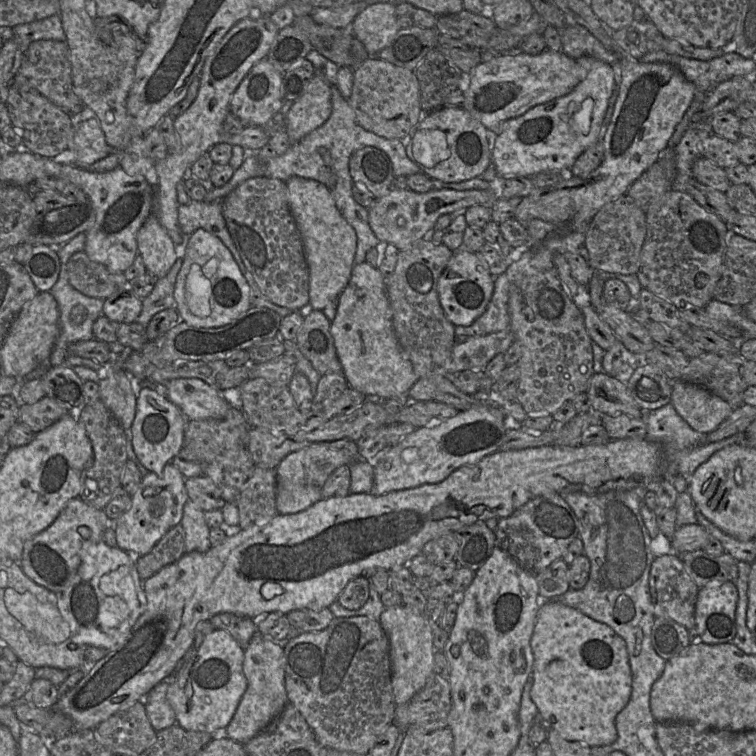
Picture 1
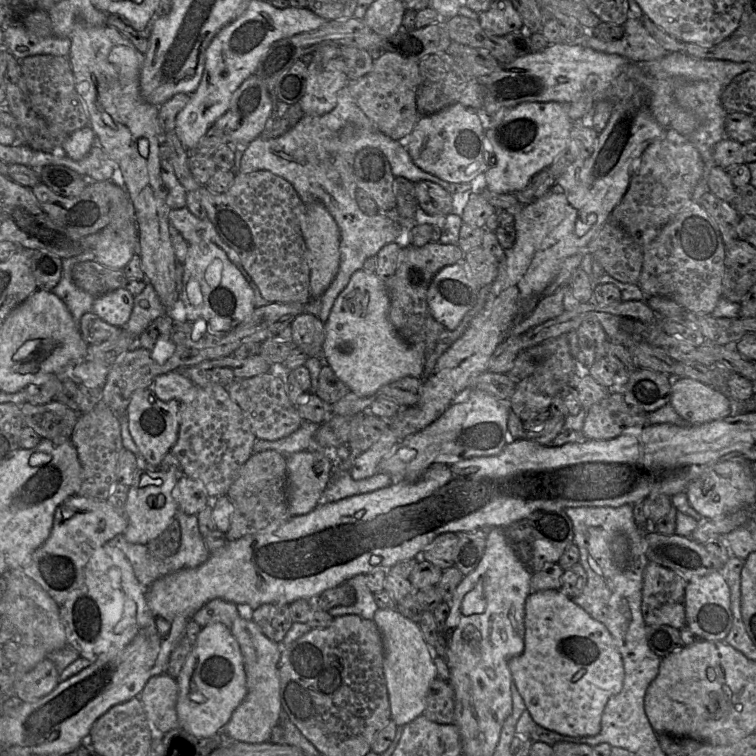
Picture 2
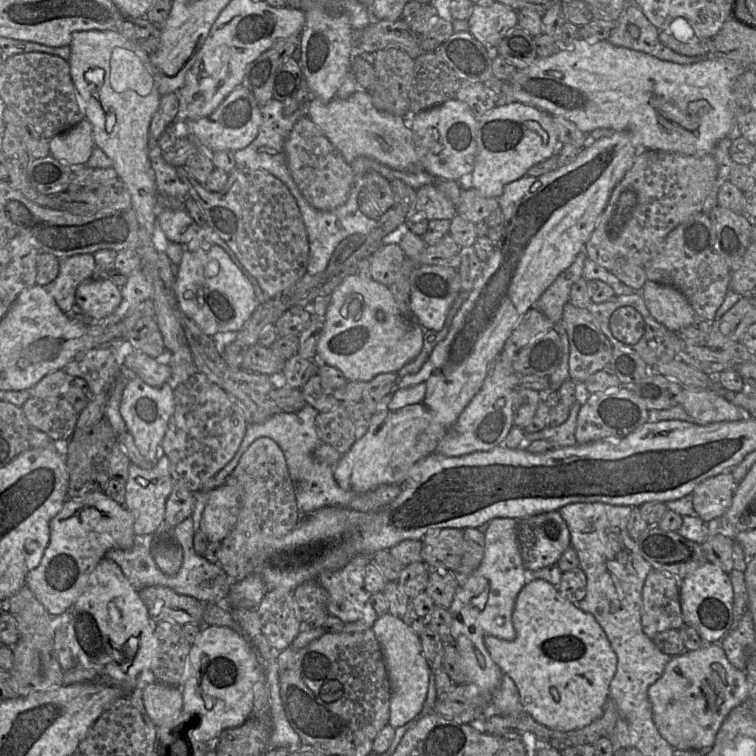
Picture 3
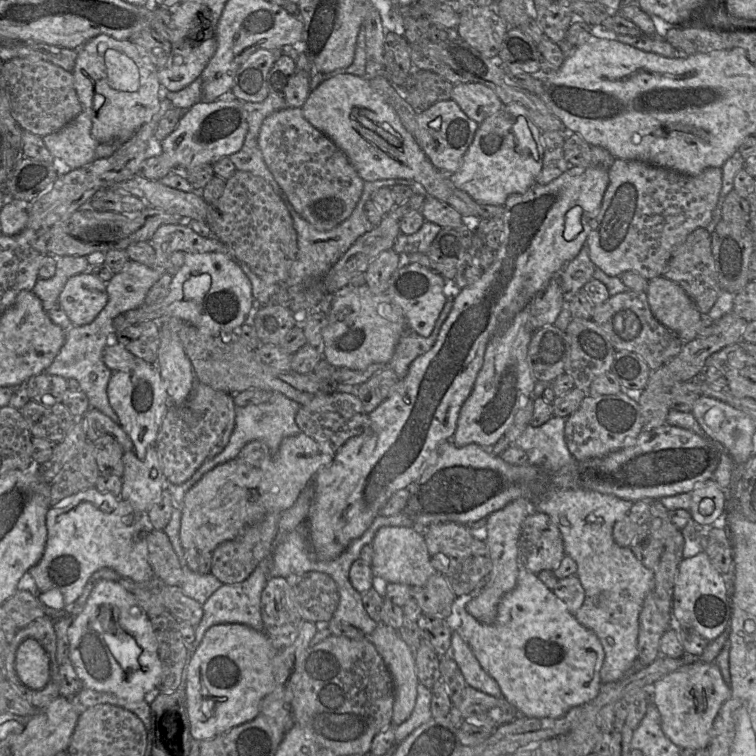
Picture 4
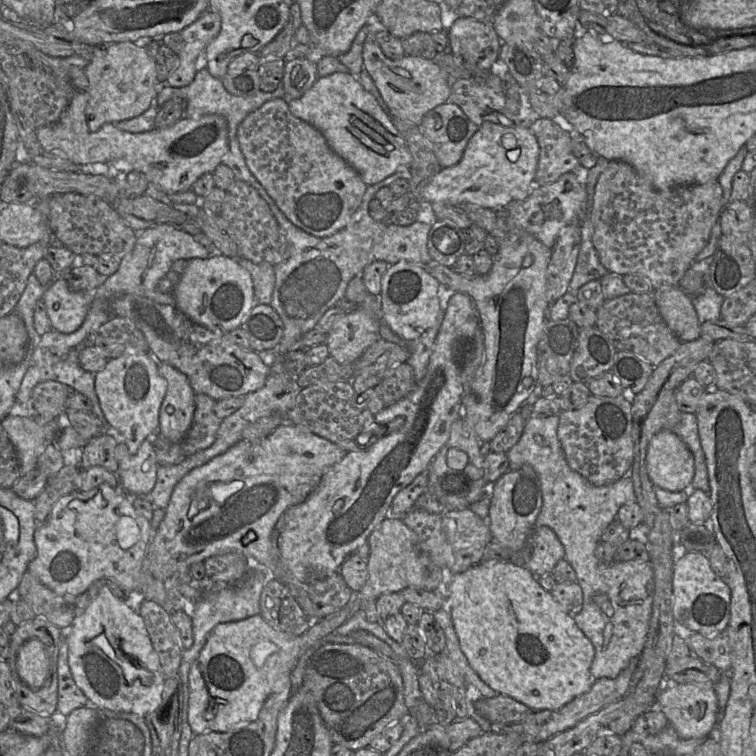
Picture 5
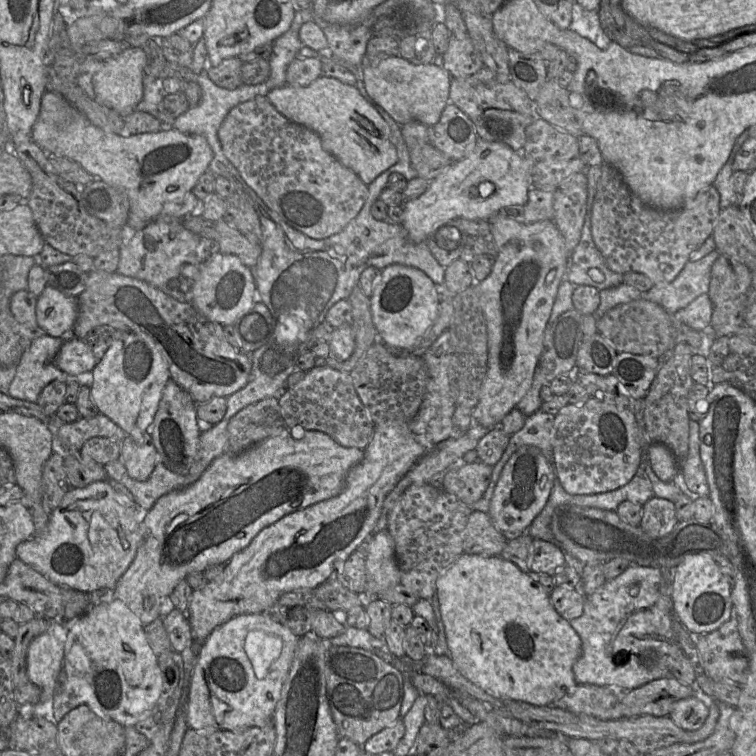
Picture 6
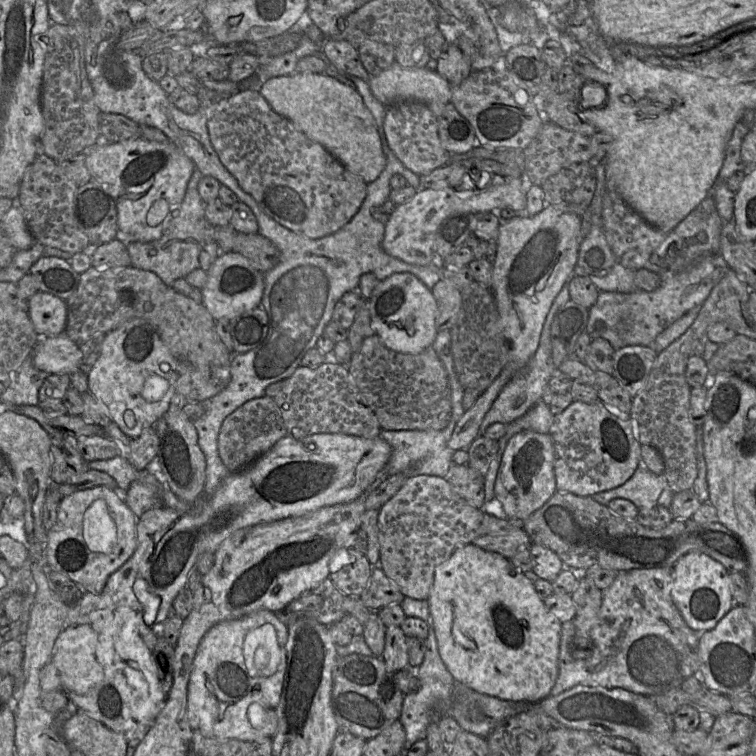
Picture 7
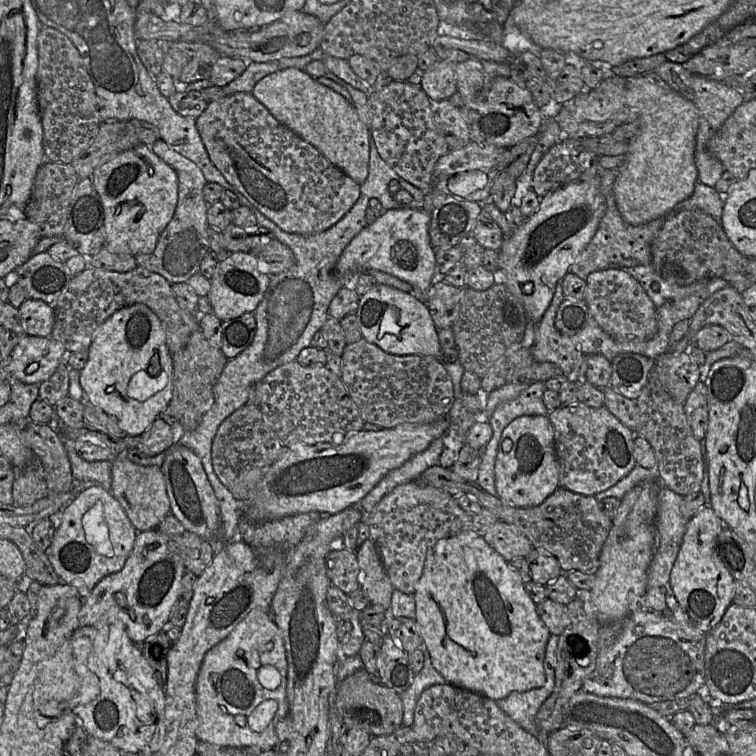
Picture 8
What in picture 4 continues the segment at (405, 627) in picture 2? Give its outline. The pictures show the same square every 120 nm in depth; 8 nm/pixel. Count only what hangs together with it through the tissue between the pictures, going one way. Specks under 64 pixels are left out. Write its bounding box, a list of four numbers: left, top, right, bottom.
[369,623,419,726]

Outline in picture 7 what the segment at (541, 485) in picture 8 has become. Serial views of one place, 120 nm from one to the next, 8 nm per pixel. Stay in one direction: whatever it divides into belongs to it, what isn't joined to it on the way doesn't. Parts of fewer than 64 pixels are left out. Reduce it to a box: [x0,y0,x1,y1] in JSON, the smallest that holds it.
[493,431,556,525]

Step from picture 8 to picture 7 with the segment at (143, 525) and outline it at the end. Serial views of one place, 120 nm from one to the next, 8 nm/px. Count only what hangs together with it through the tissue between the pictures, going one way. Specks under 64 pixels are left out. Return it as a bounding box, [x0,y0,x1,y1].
[124,474,165,518]

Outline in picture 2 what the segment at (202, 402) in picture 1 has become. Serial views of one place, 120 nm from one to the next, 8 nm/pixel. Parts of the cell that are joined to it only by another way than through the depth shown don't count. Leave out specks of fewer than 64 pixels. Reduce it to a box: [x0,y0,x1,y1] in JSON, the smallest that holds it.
[149,371,198,403]

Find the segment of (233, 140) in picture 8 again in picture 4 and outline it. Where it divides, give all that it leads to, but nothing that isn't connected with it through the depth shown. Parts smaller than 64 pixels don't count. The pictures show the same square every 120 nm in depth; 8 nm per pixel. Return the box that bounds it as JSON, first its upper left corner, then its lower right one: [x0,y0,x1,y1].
[258,107,364,230]

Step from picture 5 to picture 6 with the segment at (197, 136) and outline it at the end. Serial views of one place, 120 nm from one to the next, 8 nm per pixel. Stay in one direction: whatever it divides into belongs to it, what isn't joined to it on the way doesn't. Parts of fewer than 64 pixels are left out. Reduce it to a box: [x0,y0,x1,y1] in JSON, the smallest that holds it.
[32,91,213,221]

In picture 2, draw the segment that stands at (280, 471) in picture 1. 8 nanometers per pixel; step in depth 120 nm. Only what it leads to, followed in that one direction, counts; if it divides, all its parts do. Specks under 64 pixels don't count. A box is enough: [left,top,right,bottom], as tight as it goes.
[286,450,334,516]

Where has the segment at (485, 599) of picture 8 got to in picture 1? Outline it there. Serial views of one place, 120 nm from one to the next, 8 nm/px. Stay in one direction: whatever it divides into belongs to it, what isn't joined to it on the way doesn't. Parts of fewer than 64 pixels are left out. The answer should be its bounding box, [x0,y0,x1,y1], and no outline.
[530,599,632,747]

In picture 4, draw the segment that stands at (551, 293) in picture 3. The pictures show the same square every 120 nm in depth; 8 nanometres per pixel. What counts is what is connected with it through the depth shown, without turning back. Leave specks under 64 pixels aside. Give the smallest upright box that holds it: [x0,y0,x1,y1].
[560,244,596,303]

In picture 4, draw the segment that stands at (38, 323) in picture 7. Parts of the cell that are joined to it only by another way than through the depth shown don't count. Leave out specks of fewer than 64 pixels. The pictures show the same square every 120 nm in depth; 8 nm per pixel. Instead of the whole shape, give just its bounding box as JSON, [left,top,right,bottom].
[58,273,108,326]

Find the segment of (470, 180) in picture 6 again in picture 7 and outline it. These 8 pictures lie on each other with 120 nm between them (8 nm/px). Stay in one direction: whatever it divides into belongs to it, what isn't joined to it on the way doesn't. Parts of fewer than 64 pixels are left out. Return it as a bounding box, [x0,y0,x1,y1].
[382,177,527,266]

